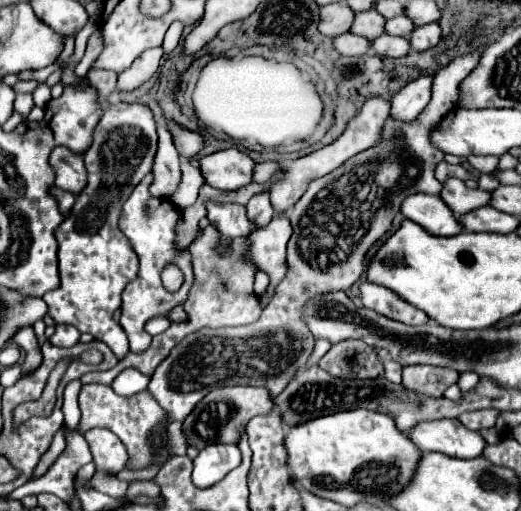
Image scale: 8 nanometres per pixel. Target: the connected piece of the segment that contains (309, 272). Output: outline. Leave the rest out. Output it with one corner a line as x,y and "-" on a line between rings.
471,51
457,57
433,75
431,101
413,123
387,119
383,139
375,147
309,183
305,195
289,213
293,227
287,245
289,273
261,317
251,325
201,329
185,337
151,377
147,391
165,411
167,423
183,421
215,387
231,383
267,387
273,397
305,369
315,345
315,337
307,331
307,301
327,291
347,291
365,275
367,251
391,229
407,195
439,195
441,183
435,179
435,165
443,161
445,153
431,143
431,133
447,113
459,109
459,83
477,67
479,55
479,51

